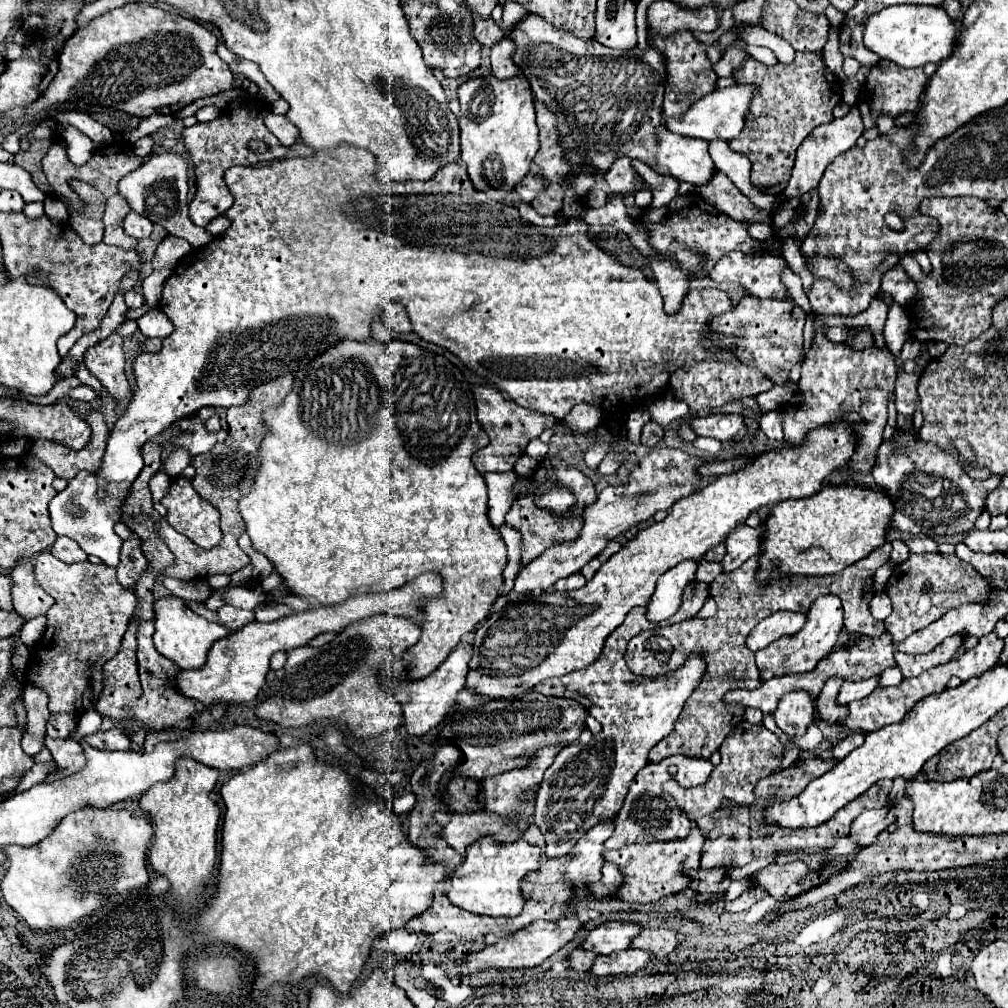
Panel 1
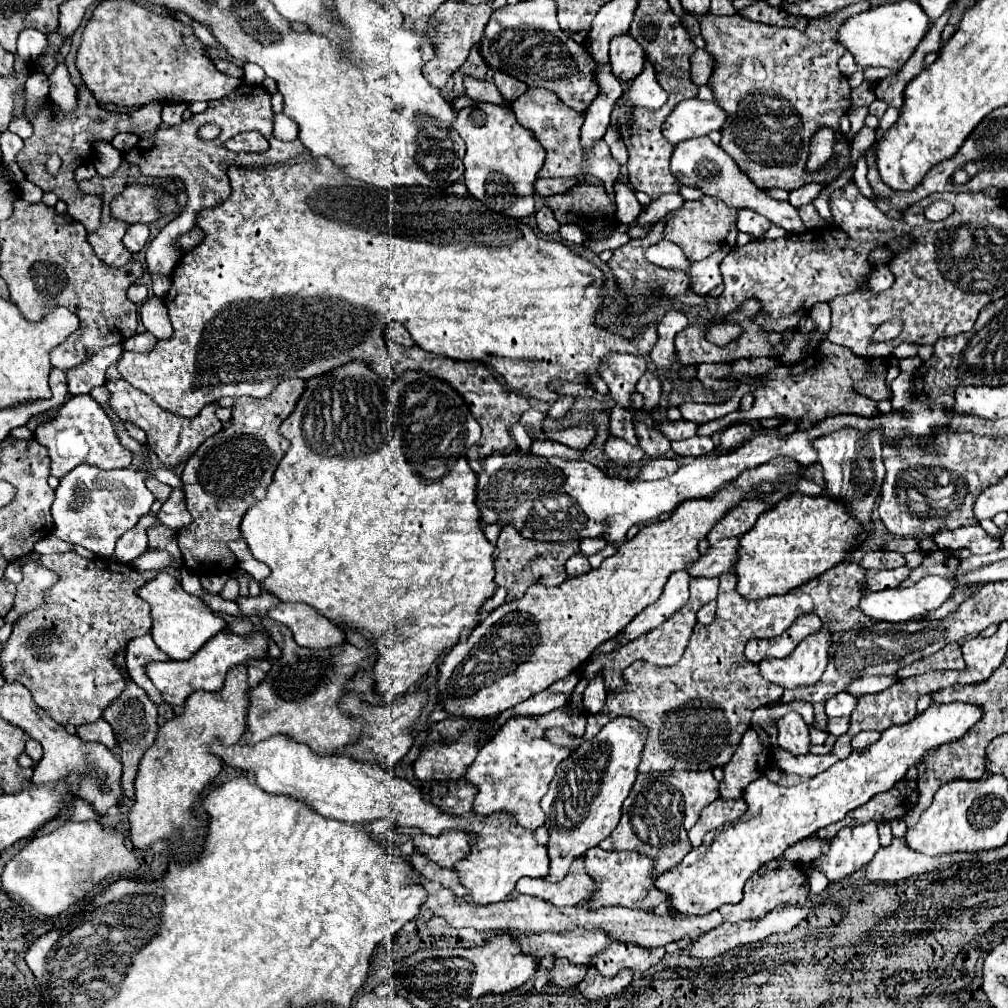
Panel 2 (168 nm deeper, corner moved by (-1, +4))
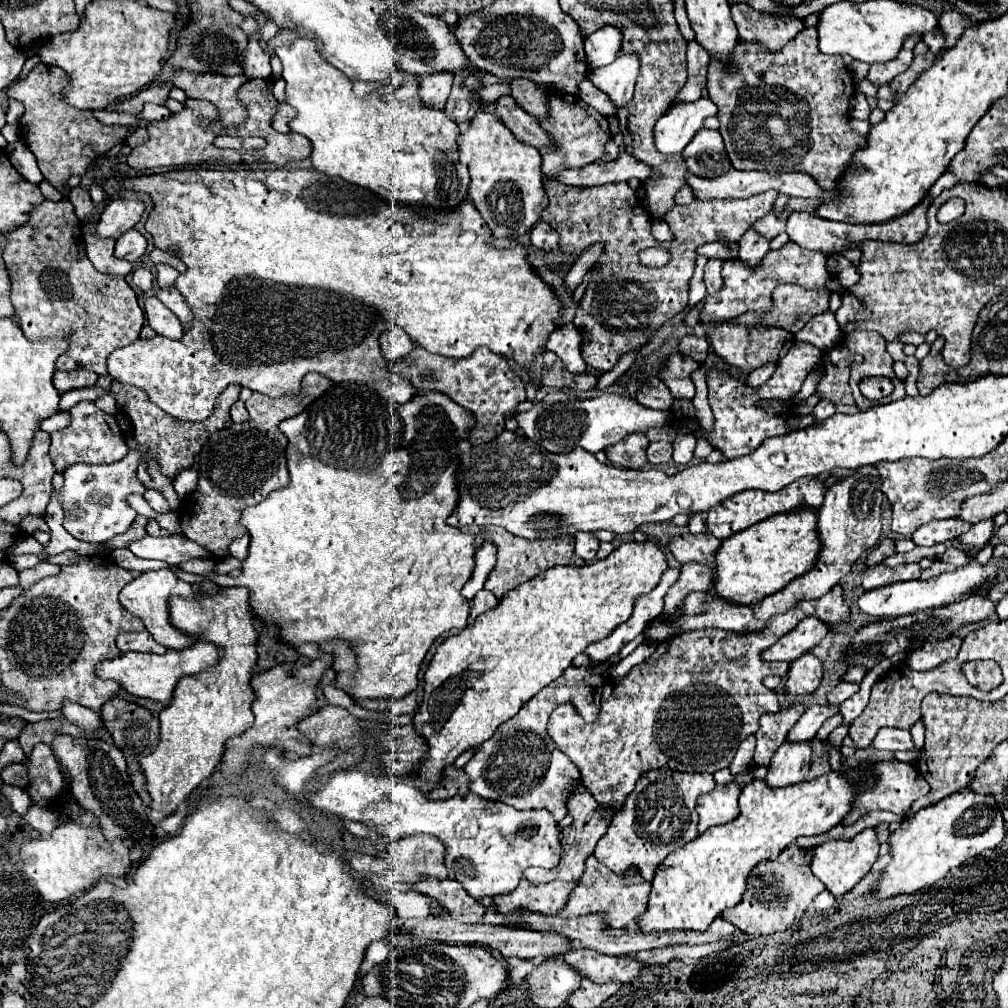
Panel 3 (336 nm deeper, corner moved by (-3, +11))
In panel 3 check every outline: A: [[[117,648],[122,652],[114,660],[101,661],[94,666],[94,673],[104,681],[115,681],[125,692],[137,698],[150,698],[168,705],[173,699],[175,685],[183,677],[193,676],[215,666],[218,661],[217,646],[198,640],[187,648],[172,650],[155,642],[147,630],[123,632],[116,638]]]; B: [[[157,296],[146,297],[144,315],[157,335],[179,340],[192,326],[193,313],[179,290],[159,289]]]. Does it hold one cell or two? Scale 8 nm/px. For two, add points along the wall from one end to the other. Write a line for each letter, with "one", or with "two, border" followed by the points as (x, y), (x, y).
A: two, border (168, 649), (162, 654), (135, 650), (122, 653)
B: two, border (155, 296), (175, 314), (184, 330)

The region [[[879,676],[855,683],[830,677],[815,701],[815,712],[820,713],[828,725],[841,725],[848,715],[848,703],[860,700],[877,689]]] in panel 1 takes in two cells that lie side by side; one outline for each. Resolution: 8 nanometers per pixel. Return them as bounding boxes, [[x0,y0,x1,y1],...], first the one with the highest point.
[[837,676,879,706],[815,677,848,726]]

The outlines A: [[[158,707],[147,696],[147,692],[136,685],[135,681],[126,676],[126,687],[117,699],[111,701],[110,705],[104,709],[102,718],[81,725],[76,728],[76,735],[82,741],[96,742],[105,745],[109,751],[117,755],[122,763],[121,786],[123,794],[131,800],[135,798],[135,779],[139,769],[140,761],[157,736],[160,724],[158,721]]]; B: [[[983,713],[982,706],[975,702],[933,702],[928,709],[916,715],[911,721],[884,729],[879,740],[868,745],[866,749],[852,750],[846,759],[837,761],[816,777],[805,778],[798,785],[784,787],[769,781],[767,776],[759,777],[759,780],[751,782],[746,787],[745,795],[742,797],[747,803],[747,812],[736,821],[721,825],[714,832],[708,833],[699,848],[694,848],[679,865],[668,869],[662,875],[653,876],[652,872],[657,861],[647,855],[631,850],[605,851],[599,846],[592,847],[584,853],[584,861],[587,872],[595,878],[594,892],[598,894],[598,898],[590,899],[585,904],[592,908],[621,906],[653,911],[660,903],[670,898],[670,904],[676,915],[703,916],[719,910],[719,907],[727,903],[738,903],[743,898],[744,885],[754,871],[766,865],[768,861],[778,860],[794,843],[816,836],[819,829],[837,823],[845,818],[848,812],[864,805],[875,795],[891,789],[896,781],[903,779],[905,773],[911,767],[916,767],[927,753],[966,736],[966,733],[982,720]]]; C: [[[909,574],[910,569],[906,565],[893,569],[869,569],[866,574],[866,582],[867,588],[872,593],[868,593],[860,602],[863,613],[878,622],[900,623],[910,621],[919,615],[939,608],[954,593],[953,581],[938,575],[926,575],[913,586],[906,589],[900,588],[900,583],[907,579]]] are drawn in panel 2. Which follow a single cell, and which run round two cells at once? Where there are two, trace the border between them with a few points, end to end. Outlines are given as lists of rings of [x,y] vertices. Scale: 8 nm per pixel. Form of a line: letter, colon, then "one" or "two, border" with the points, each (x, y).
A: two, border (101, 718), (113, 729), (118, 745), (118, 753)
B: two, border (656, 876), (654, 884), (666, 892), (669, 897)
C: two, border (899, 588), (883, 588), (872, 592)

